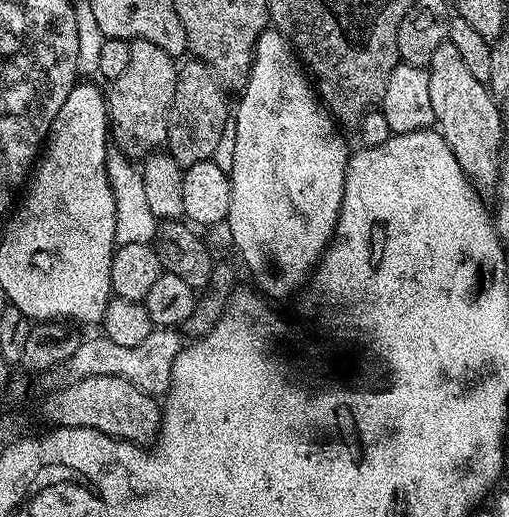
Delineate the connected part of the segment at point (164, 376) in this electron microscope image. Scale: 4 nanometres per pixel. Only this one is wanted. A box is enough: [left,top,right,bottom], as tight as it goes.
[67,327,182,395]

